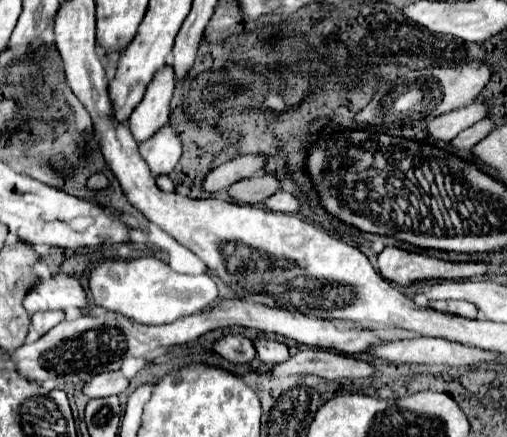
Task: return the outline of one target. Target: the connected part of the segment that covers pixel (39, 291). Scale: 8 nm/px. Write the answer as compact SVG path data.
M57 273L49 279L39 279L23 299L23 307L31 313L47 309L83 309L87 305L85 291L79 279Z

